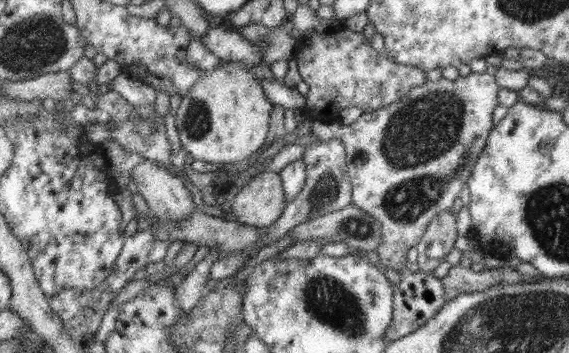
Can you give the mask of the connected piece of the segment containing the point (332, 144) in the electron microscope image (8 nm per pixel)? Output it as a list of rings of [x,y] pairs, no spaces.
[[[316,138],[303,139],[305,154],[300,161],[304,161],[306,169],[306,182],[302,191],[285,205],[282,215],[268,227],[263,228],[264,235],[257,245],[268,245],[277,237],[285,235],[287,231],[299,225],[303,221],[310,221],[322,215],[344,209],[351,204],[351,193],[353,187],[348,176],[348,166],[346,166],[345,146],[338,138],[322,142]]]

